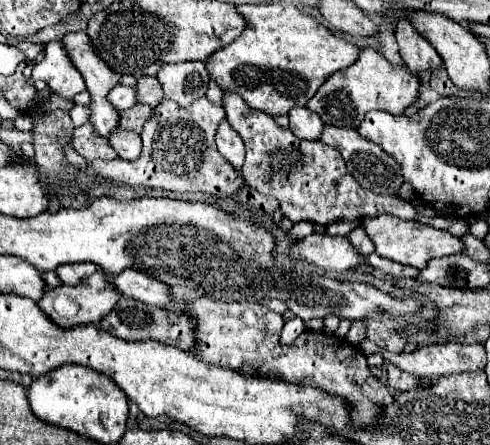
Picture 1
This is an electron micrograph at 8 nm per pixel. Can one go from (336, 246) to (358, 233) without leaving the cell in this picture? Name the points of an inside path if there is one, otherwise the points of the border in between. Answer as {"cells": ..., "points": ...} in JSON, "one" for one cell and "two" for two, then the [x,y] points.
{"cells":"two","points":[[347,237],[348,241],[352,244],[352,247],[354,247],[354,249],[362,257],[367,258]]}

